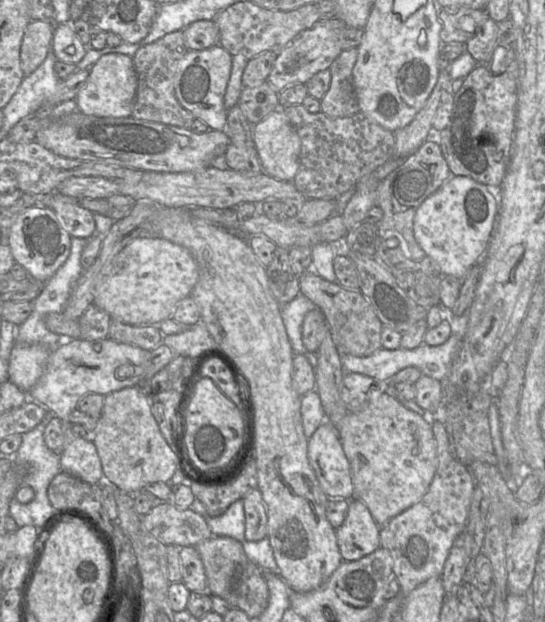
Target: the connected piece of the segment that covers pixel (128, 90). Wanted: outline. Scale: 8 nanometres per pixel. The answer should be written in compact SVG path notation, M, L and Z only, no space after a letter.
M108 53L101 56L90 68L85 85L76 95L78 110L98 117L129 117L137 91L137 74L133 58L122 53Z

